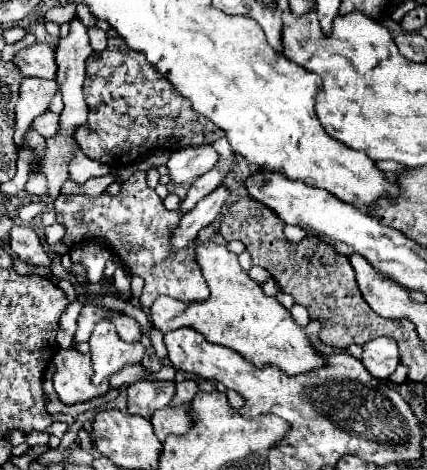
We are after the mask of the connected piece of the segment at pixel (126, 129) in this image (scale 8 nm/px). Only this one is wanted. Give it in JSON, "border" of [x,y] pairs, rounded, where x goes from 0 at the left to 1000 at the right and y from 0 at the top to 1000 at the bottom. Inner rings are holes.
{"border":[[[255,64],[251,81],[251,102],[204,132],[194,200],[208,226],[208,255],[180,272],[180,306],[208,336],[288,357],[358,319],[400,323],[400,315],[494,306],[522,289],[499,260],[452,238],[443,213],[424,209],[391,166],[377,166],[349,140],[340,115],[302,106],[269,64]],[[400,281],[424,281],[424,289],[405,302]]]}

